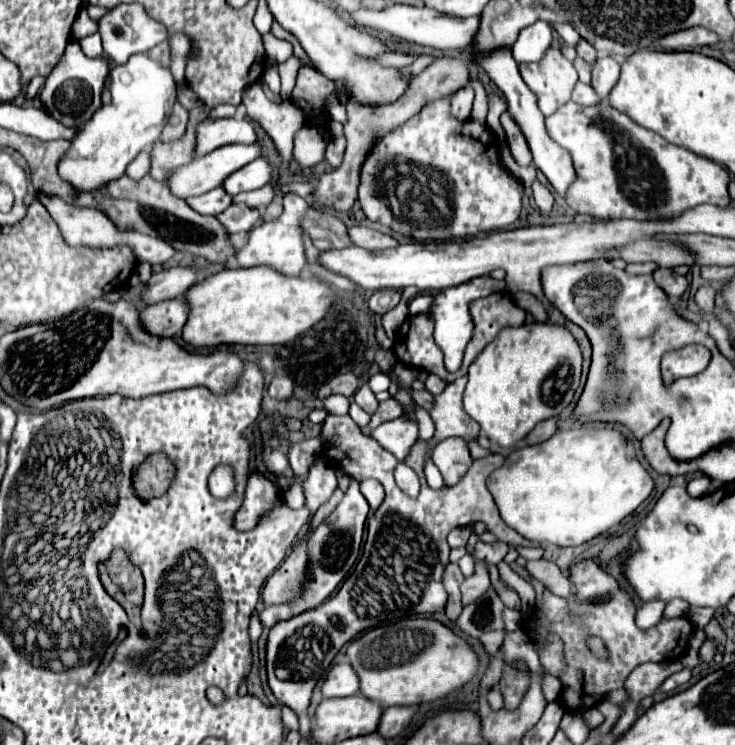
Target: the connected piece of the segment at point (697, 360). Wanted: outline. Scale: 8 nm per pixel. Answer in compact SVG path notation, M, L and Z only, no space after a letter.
M686 345L682 349L664 353L662 357L662 377L672 383L678 377L696 375L704 371L710 363L710 351L704 345Z

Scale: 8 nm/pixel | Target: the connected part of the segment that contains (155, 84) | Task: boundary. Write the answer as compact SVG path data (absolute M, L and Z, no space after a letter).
M146 53L132 55L128 63L114 67L110 77L112 103L102 105L92 115L84 129L74 135L68 151L58 163L58 175L62 177L62 181L86 193L122 177L126 165L140 151L148 149L154 141L158 141L176 99L176 83L170 69L158 65Z

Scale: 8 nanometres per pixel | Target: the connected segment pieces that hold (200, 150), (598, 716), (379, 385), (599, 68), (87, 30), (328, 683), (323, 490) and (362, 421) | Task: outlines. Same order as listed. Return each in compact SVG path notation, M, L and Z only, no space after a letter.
M204 119L196 129L194 157L206 155L228 143L254 143L254 123L248 119Z
M592 707L590 711L584 711L584 713L582 713L582 719L584 719L584 723L592 729L592 727L598 727L598 725L602 723L602 713L600 713L596 707Z
M372 373L370 379L368 379L368 387L370 387L374 393L388 391L388 385L390 385L390 377L388 377L386 373Z
M600 53L592 67L592 87L598 93L598 97L602 97L602 101L610 95L610 91L618 83L618 79L620 79L618 59L614 59L606 53Z
M80 9L74 25L72 25L72 37L86 37L86 35L92 35L98 31L98 25L94 19L88 17L86 9Z
M350 663L334 665L328 671L326 681L322 683L320 691L322 691L324 697L346 697L346 695L354 695L354 693L358 693L358 675L350 667Z
M312 465L302 485L306 509L314 513L322 503L328 501L328 497L334 493L336 487L338 487L336 473L330 465Z
M354 401L351 402L348 413L360 428L367 426L367 424L369 423L370 416L364 410L362 410Z

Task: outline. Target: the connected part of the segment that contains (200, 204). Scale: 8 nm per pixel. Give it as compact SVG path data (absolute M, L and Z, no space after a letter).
M218 187L214 191L208 191L208 193L200 195L200 197L188 197L186 201L192 209L200 211L202 215L218 215L232 203L232 197L226 195L222 191L222 187Z

